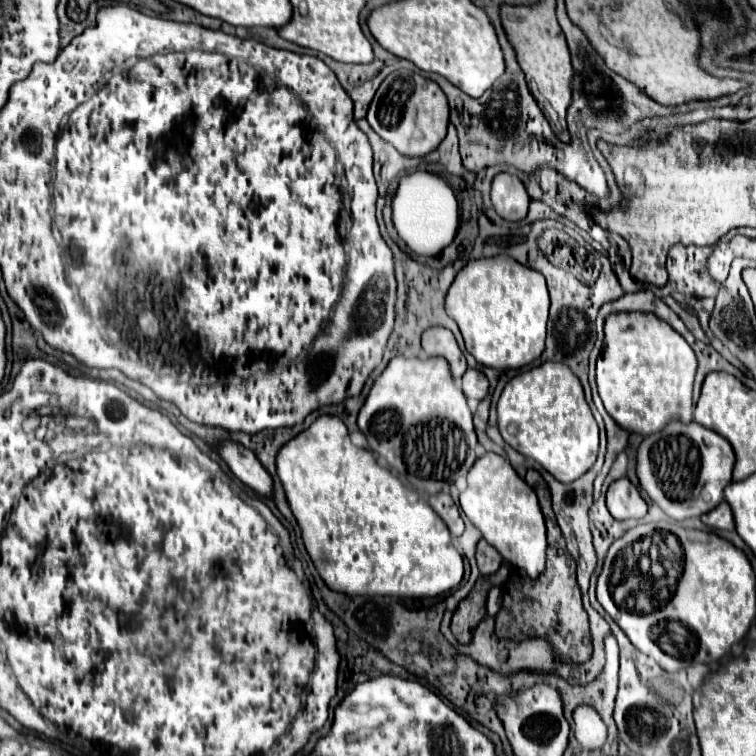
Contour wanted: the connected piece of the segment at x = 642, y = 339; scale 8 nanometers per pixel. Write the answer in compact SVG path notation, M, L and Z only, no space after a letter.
M617 312L605 320L605 348L601 360L597 362L597 388L605 410L621 428L641 436L651 436L673 420L689 424L693 420L691 392L695 370L697 358L691 346L683 340L681 334L677 334L667 322L659 320L655 314Z

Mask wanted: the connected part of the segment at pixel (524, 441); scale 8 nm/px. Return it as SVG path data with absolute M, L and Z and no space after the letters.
M545 362L525 374L517 374L497 402L503 440L519 454L539 462L559 482L573 482L597 460L599 428L585 402L581 382L561 362Z

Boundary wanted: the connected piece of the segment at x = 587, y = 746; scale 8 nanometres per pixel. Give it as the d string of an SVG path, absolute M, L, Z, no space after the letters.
M581 704L573 710L575 738L583 750L597 750L607 742L607 726L595 708Z

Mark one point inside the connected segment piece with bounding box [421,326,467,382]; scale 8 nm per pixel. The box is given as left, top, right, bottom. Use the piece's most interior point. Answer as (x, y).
(436, 341)

